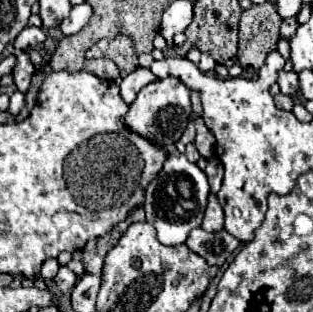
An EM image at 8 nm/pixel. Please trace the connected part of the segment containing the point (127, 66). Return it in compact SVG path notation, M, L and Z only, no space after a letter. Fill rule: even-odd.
M119 35L117 39L101 39L91 49L95 49L95 57L109 57L119 67L121 77L127 77L131 71L139 67L131 39L125 35Z

